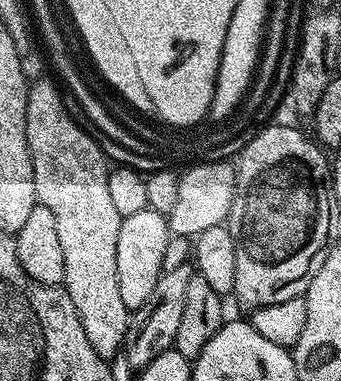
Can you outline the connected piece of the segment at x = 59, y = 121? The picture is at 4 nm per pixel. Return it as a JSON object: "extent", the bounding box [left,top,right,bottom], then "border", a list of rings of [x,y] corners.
{"extent":[27,81,131,359],"border":[[[37,81],[29,85],[27,147],[31,155],[38,202],[55,215],[59,243],[63,247],[63,288],[71,295],[75,311],[79,311],[79,323],[83,323],[83,332],[87,334],[91,347],[95,347],[100,357],[113,359],[116,353],[118,356],[122,352],[125,344],[131,310],[123,307],[123,299],[119,295],[119,275],[115,272],[115,247],[119,243],[122,217],[111,204],[111,194],[107,188],[110,166],[105,165],[105,153],[97,146],[96,139],[69,114],[60,91],[49,81]]]}

